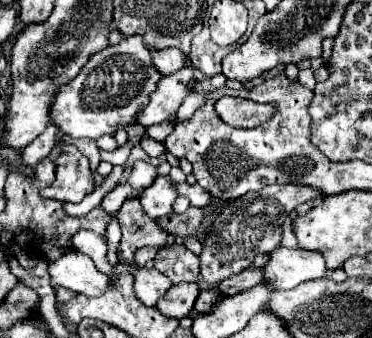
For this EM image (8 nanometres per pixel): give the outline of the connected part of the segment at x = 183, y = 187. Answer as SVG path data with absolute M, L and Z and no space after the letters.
M182 182L182 184L176 184L176 190L178 190L178 196L188 198L190 204L196 206L196 208L204 208L204 206L208 206L208 202L210 202L210 194L204 192L198 184Z

